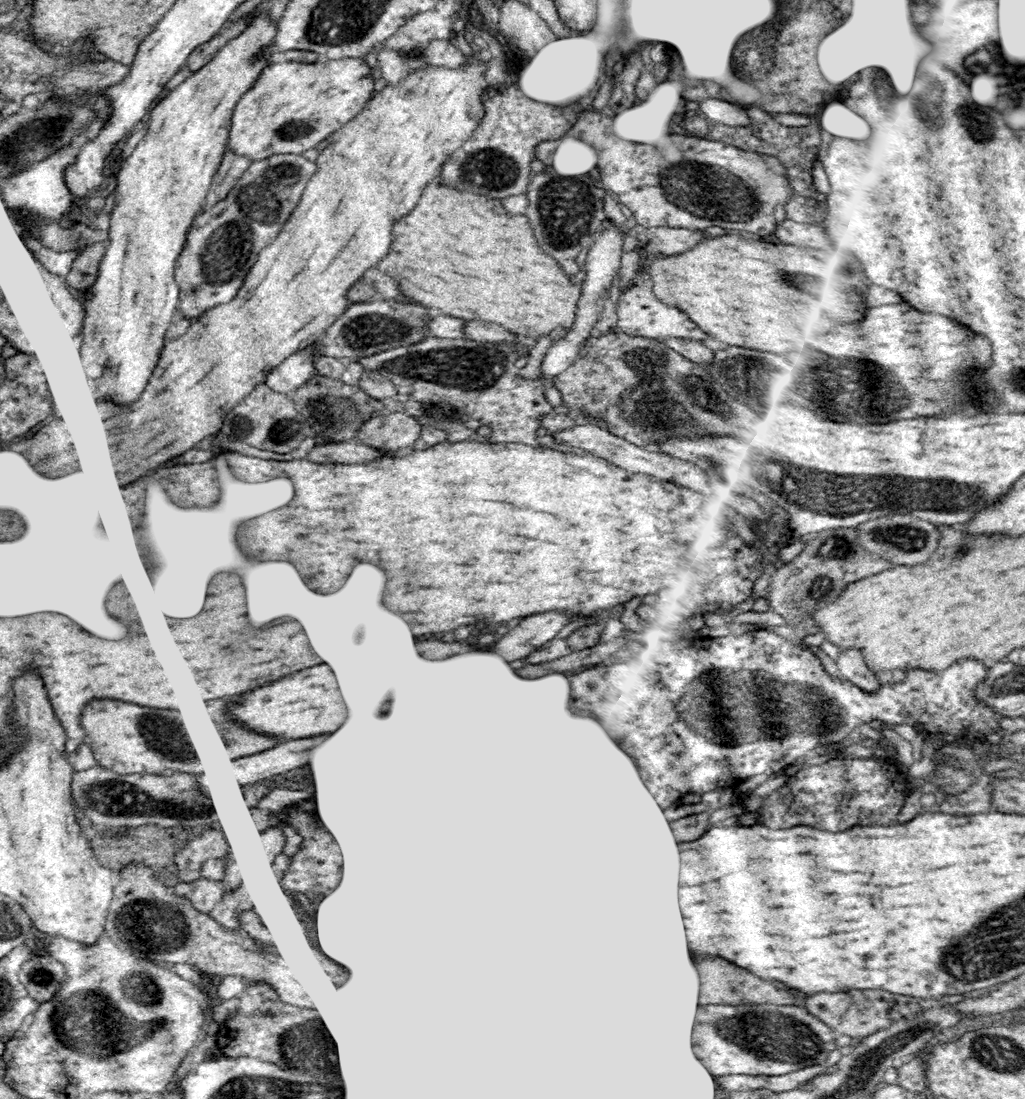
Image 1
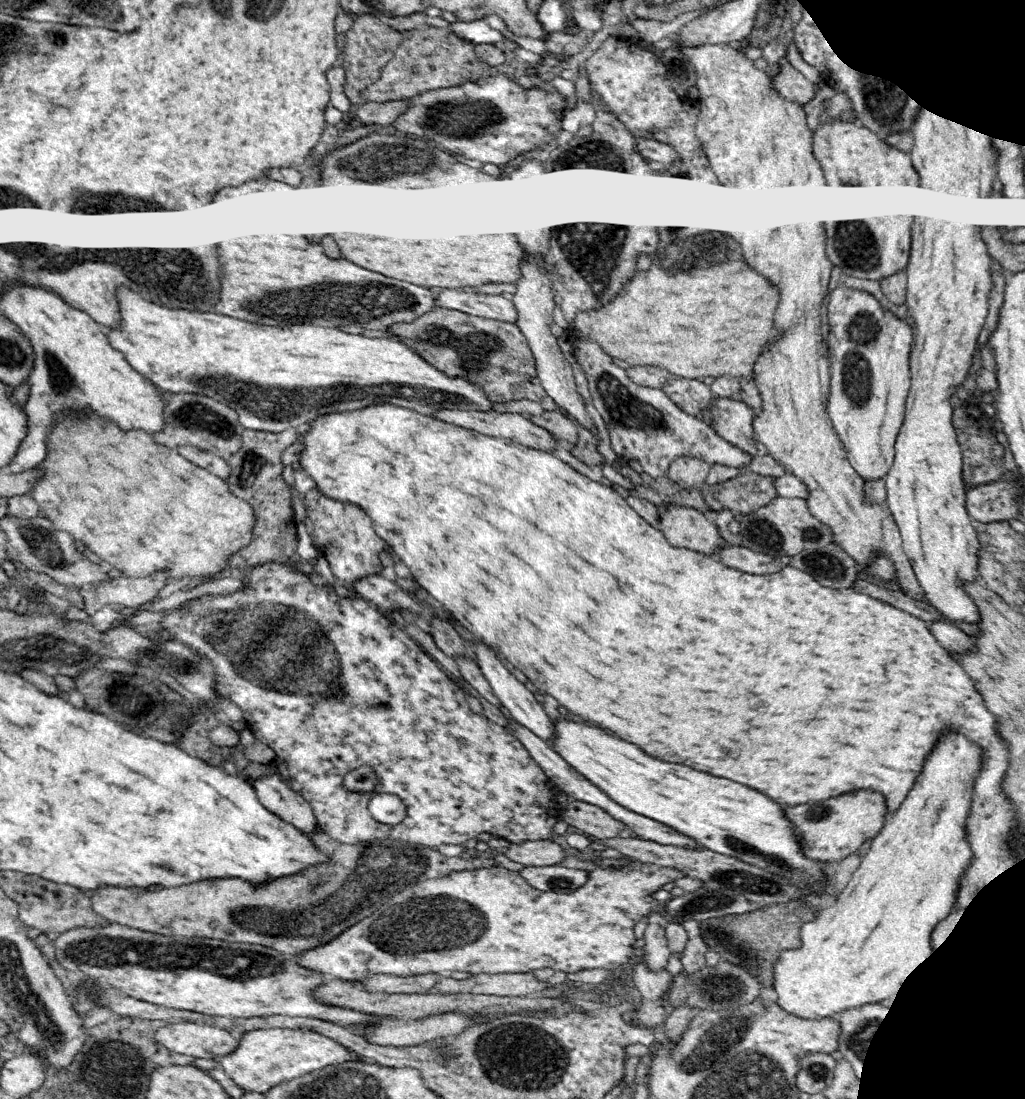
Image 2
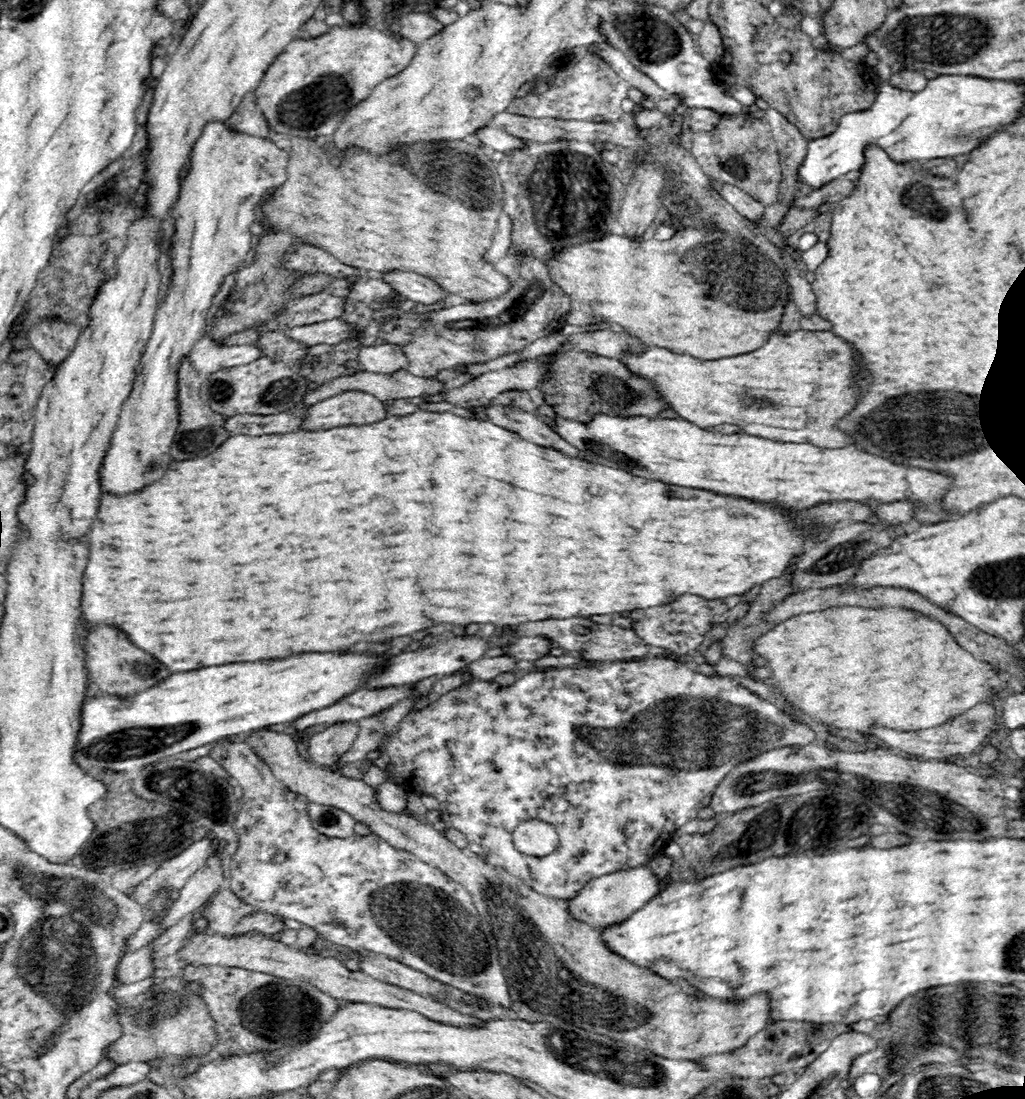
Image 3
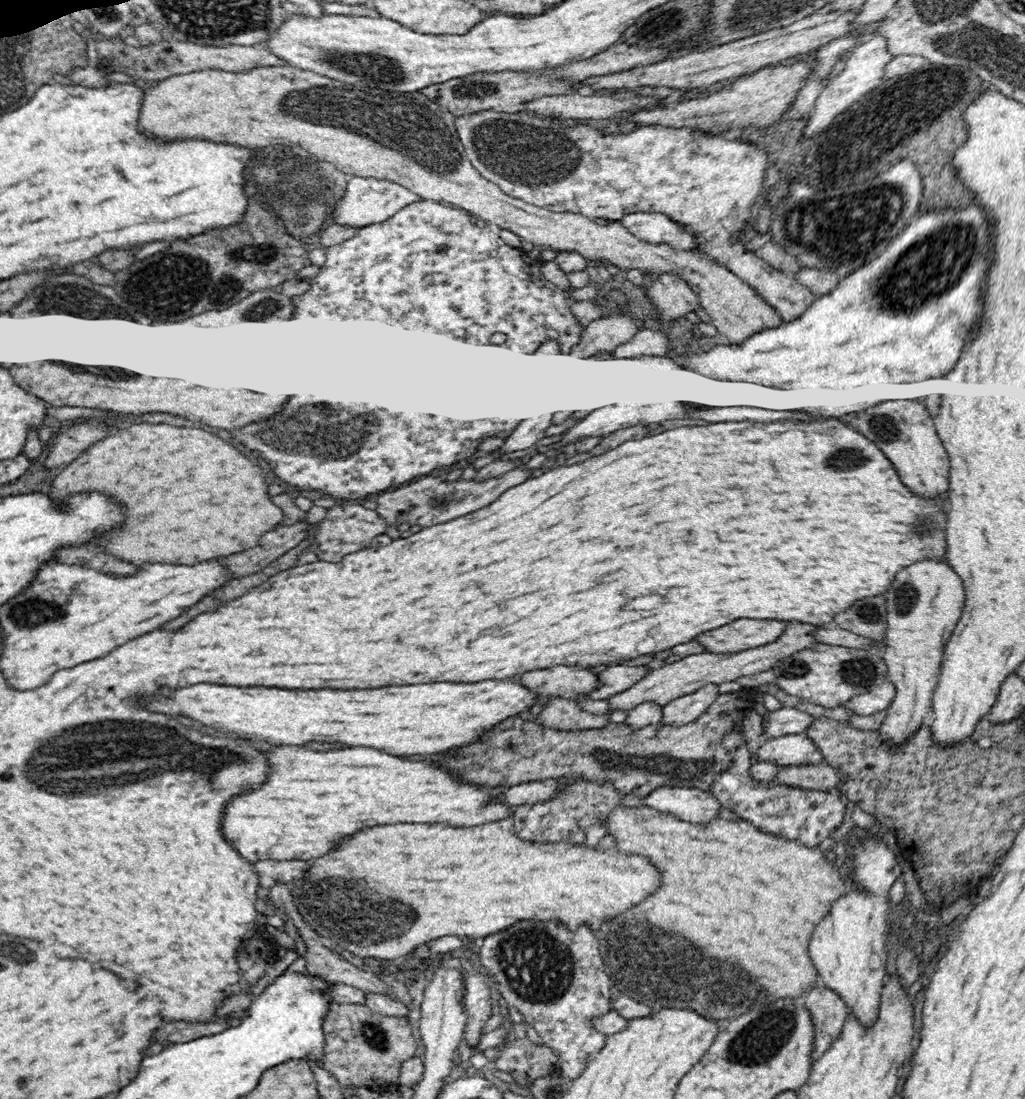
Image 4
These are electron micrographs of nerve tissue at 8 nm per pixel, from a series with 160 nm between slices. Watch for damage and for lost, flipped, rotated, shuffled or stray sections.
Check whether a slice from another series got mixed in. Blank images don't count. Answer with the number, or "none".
none

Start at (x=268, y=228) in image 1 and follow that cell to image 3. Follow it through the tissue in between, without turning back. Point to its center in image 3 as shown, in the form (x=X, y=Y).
(x=231, y=171)

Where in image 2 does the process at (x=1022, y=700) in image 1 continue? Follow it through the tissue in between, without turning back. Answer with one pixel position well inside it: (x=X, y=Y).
(x=35, y=543)

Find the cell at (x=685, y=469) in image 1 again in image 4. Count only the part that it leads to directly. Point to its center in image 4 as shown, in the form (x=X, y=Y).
(x=567, y=682)

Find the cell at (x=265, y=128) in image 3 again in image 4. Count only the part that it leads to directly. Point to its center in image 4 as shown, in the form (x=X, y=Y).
(x=828, y=1014)

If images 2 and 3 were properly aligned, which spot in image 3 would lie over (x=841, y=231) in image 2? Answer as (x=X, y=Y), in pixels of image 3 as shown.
(x=330, y=110)

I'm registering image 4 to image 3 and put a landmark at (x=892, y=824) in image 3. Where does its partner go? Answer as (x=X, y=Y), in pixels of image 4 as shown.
(x=93, y=288)

